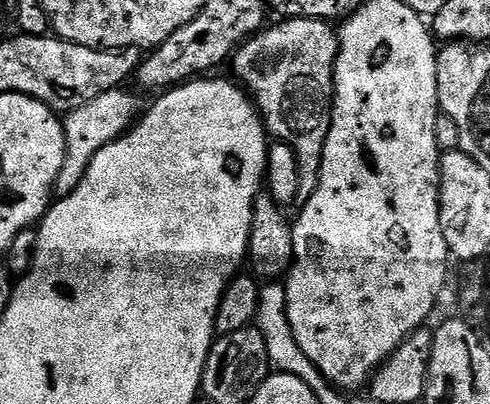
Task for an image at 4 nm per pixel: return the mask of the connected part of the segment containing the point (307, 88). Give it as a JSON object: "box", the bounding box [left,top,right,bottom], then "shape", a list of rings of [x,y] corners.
{"box":[233,19,339,201],"shape":[[[287,19],[279,21],[276,27],[271,26],[264,26],[239,46],[233,56],[234,78],[262,115],[268,136],[294,149],[299,166],[299,199],[305,201],[319,188],[321,161],[335,101],[339,37],[336,28],[321,19]]]}

